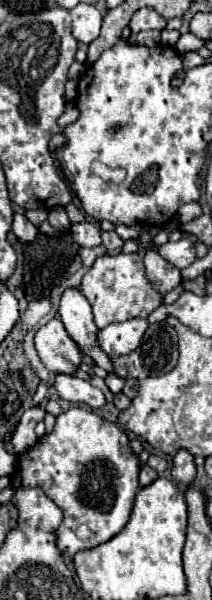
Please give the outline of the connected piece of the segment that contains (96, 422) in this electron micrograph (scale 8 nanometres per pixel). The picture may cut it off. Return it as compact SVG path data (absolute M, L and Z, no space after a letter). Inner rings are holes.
M71 407L61 413L53 433L41 437L25 457L17 459L17 469L21 485L45 489L45 493L63 509L65 519L57 529L57 547L69 557L109 541L121 533L129 521L139 487L137 455L129 449L127 435L115 423L91 409ZM81 523L87 523L95 531L93 539L81 541L75 535L75 529Z

